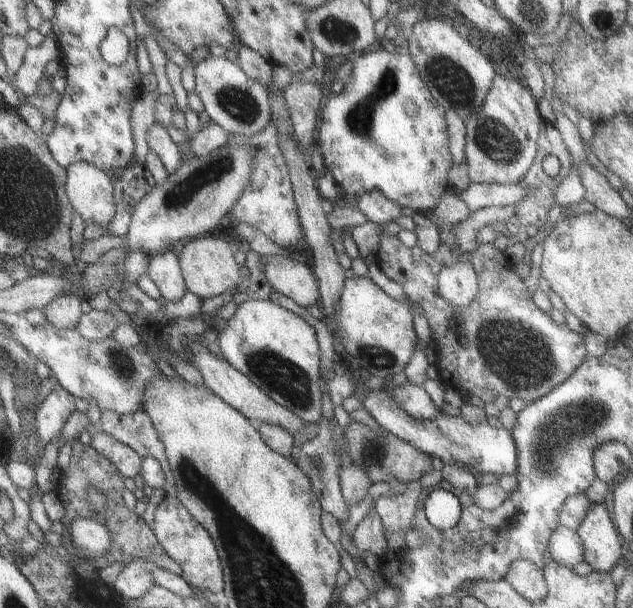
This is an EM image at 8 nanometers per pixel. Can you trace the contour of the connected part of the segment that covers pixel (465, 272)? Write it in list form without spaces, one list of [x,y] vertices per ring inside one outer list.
[[[457,260],[450,266],[442,267],[436,275],[438,294],[449,304],[460,308],[474,299],[477,291],[477,277],[468,262]]]

